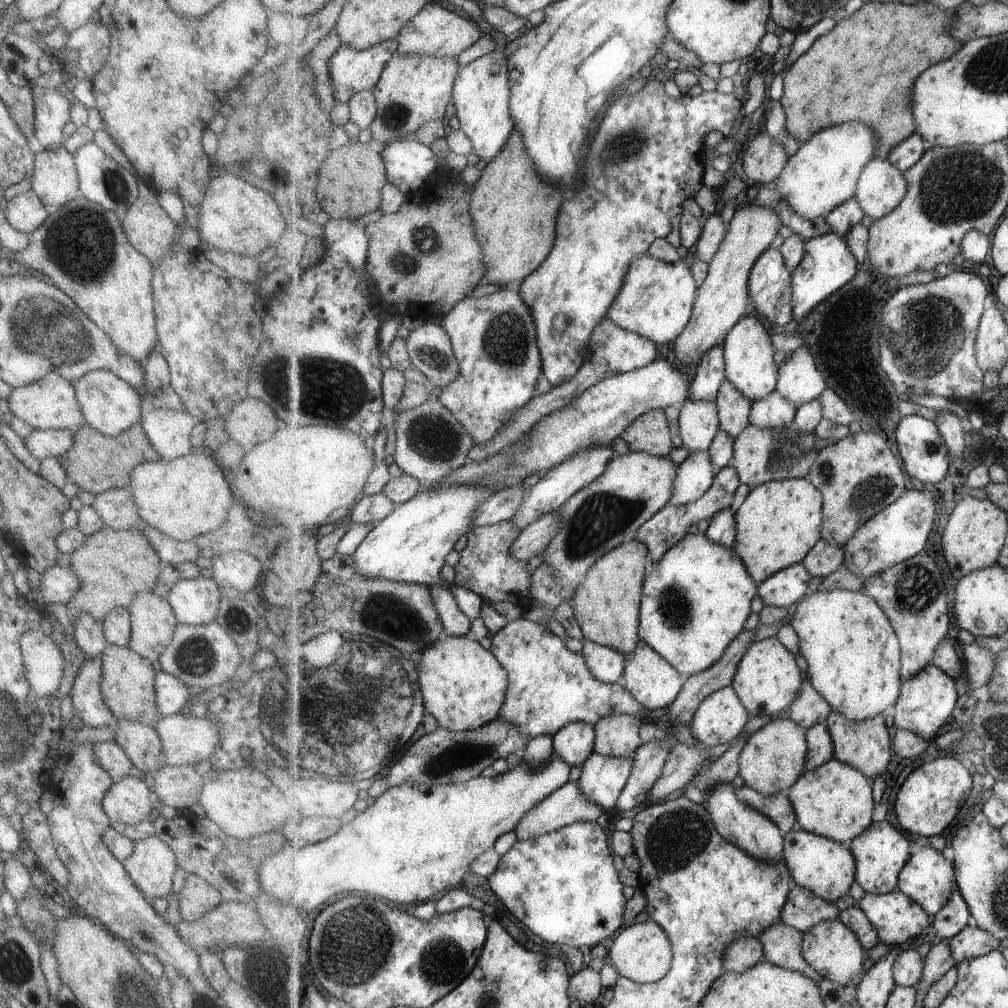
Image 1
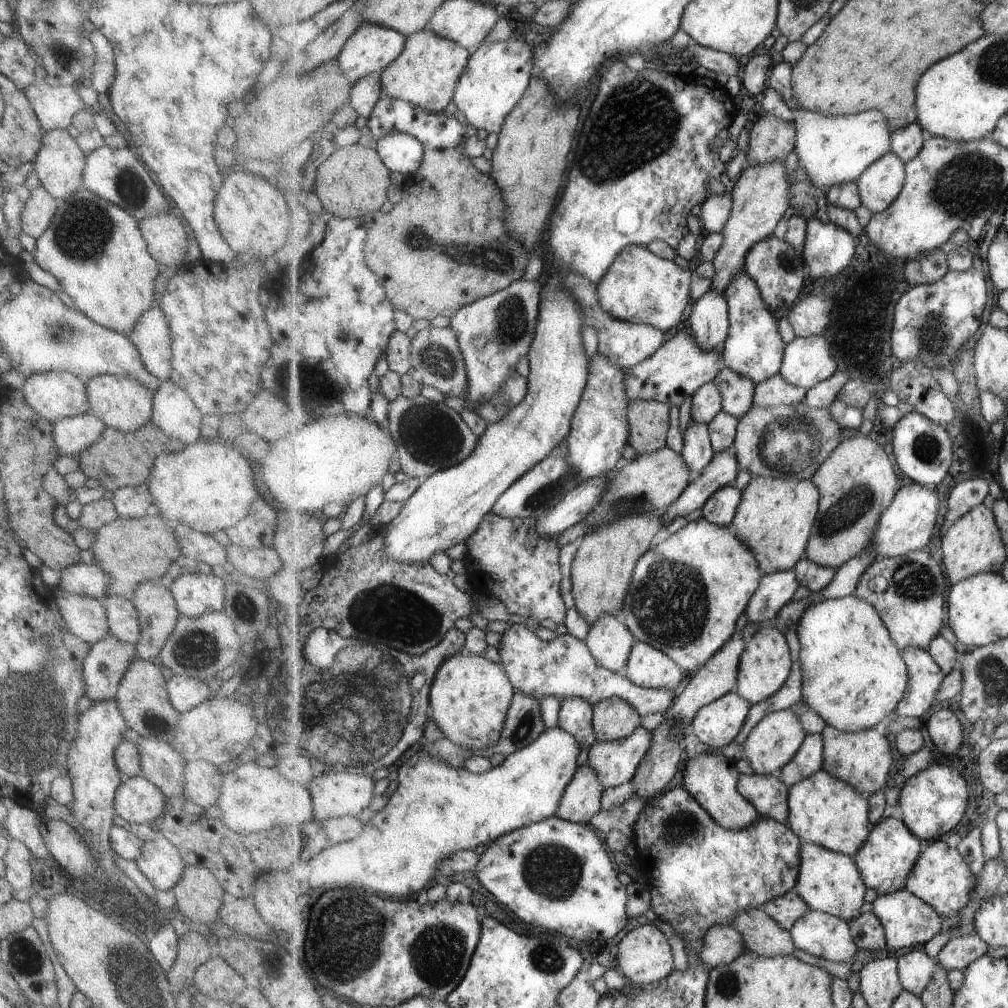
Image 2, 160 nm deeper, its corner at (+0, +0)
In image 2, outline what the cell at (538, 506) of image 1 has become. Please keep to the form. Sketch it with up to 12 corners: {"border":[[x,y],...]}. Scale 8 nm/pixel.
{"border":[[599,353],[566,439],[583,481],[630,444],[626,372]]}

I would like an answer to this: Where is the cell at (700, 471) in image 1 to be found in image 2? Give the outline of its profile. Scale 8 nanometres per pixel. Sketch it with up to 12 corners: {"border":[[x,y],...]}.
{"border":[[690,419],[684,459],[694,477],[713,460],[708,424]]}

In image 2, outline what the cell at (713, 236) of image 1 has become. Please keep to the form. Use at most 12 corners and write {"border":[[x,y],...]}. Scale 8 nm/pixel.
{"border":[[731,189],[711,195],[702,205],[702,228],[725,228],[734,207]]}

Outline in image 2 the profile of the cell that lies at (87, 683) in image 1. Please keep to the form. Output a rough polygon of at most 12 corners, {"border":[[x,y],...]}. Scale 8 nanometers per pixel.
{"border":[[105,635],[82,660],[84,695],[113,699],[136,656]]}

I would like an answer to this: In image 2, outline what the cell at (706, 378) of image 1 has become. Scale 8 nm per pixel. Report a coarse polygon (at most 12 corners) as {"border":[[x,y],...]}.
{"border":[[709,288],[692,306],[689,328],[705,348],[723,351],[727,297]]}

